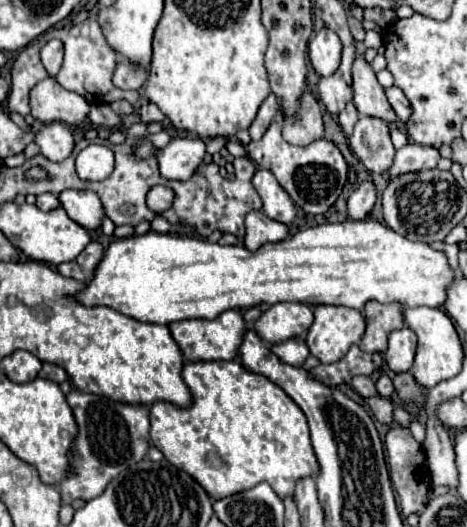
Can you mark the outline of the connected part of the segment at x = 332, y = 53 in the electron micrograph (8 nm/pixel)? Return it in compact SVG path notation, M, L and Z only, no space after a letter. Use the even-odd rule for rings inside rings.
M324 26L320 32L316 32L308 42L308 50L310 62L320 76L330 76L334 70L338 70L342 42L334 30Z

